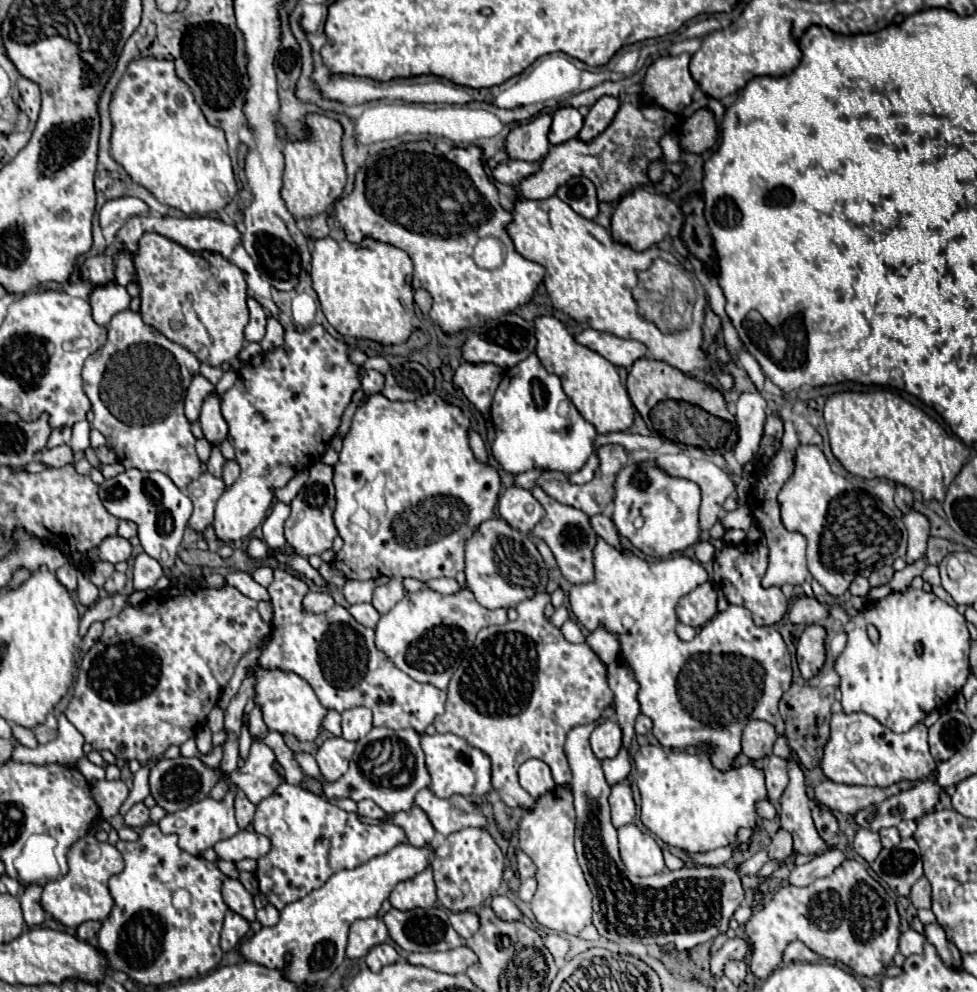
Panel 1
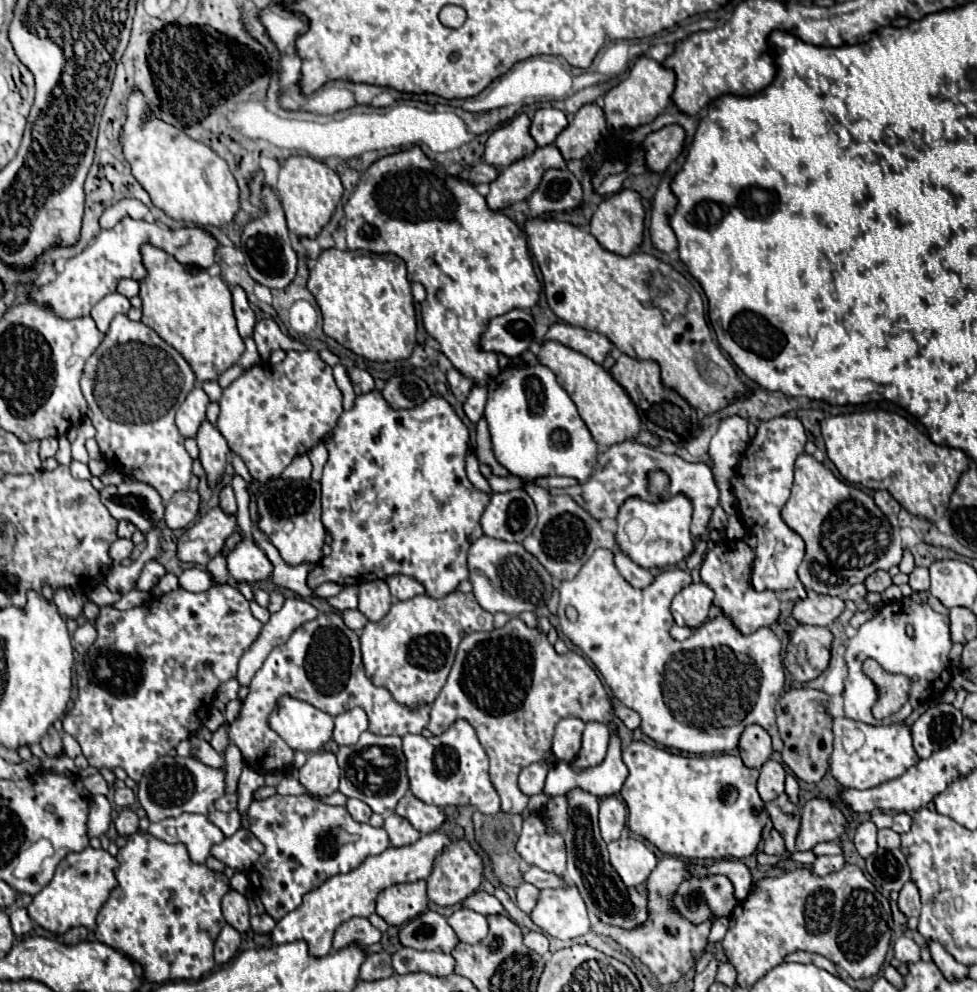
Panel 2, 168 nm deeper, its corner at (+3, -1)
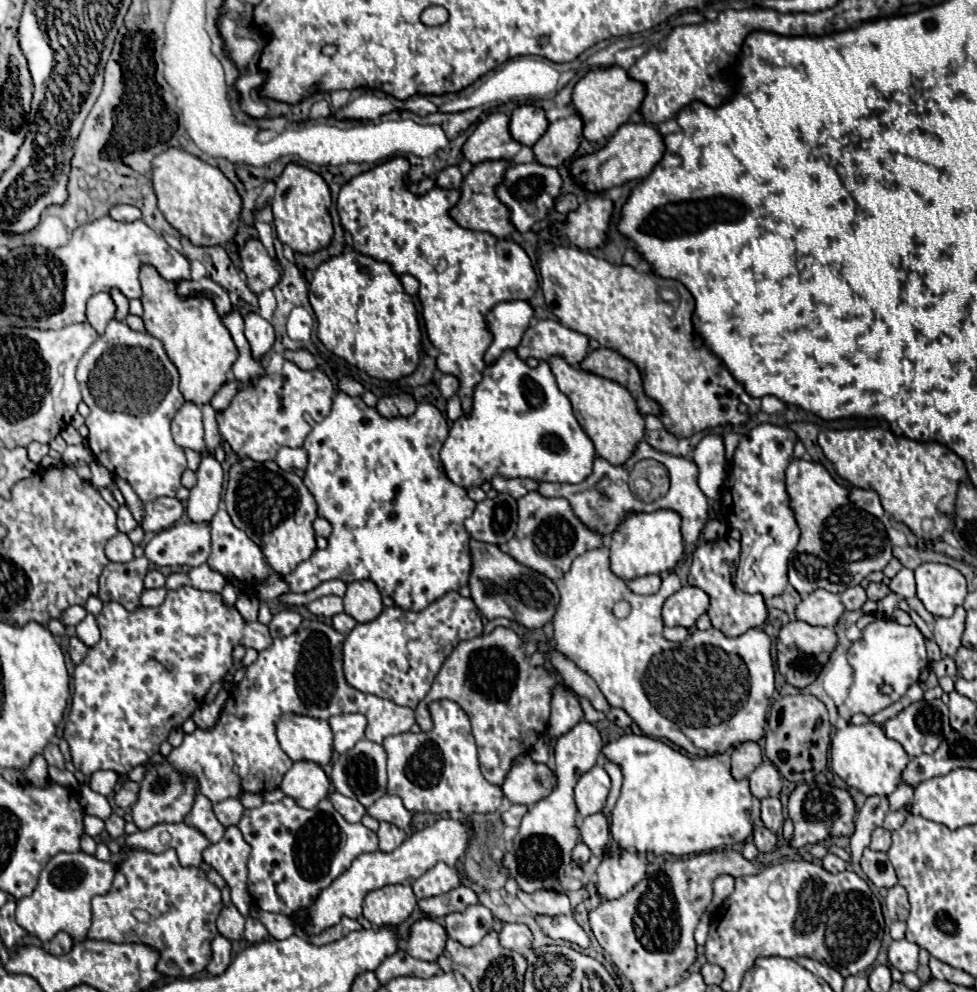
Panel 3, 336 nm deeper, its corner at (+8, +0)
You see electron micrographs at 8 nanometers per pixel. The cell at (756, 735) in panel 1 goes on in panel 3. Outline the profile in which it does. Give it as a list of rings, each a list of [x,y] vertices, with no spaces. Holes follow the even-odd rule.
[[[744,741],[732,751],[732,775],[736,779],[748,777],[762,763],[762,749],[756,741]]]

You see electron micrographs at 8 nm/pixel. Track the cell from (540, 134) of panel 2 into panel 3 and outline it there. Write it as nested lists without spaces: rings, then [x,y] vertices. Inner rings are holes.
[[[522,105],[512,111],[510,133],[522,145],[534,145],[548,129],[548,119],[542,107]]]

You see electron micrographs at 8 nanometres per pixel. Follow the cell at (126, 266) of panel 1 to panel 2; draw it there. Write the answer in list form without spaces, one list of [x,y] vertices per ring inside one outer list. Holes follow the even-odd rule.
[[[121,280],[119,286],[117,286],[117,292],[123,294],[125,298],[133,298],[139,294],[139,282],[135,280]]]

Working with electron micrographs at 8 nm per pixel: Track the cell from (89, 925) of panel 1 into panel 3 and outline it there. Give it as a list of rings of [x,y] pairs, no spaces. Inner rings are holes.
[[[58,933],[52,941],[50,941],[50,953],[52,955],[62,955],[62,953],[66,953],[70,947],[74,945],[74,939],[68,935],[68,933]]]

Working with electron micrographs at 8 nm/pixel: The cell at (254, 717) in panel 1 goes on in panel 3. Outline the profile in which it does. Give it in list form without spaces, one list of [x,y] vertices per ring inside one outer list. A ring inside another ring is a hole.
[[[304,619],[296,633],[274,639],[274,643],[260,651],[258,659],[246,667],[246,675],[232,689],[216,727],[212,731],[196,729],[186,735],[184,743],[172,749],[166,761],[176,769],[198,777],[200,793],[216,803],[238,797],[244,791],[264,793],[280,785],[284,773],[294,765],[276,739],[276,719],[284,711],[296,711],[316,719],[328,719],[340,713],[362,713],[368,719],[366,739],[374,743],[410,731],[416,723],[412,709],[402,709],[388,699],[360,693],[344,681],[344,637],[344,633],[324,621]],[[224,711],[230,717],[224,717]]]

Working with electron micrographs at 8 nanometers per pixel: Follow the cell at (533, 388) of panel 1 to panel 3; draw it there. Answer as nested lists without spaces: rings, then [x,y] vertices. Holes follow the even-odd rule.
[[[508,349],[502,357],[484,369],[482,381],[474,389],[474,411],[470,417],[460,417],[454,421],[450,435],[440,451],[446,475],[460,487],[474,487],[490,481],[494,475],[502,477],[528,477],[536,481],[562,481],[580,483],[592,473],[594,445],[590,437],[578,425],[570,401],[560,393],[554,375],[546,361],[540,361],[536,369],[528,367],[516,357],[516,351]]]

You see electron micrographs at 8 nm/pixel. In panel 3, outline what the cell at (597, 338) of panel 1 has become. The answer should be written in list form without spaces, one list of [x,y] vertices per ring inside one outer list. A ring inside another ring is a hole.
[[[542,319],[538,321],[534,327],[528,327],[524,337],[522,337],[522,343],[518,345],[516,353],[520,359],[528,359],[528,357],[536,357],[540,361],[548,361],[552,355],[562,355],[572,367],[578,367],[584,357],[588,355],[588,347],[590,347],[590,341],[586,335],[578,333],[578,331],[572,331],[568,327],[564,327],[560,321],[552,321],[552,319]]]

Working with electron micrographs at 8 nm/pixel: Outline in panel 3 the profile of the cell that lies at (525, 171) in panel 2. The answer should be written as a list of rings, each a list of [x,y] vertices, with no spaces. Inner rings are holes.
[[[484,161],[484,163],[476,165],[474,171],[464,177],[462,197],[460,197],[458,205],[450,211],[450,215],[462,227],[474,229],[474,231],[488,231],[498,239],[512,235],[512,231],[515,231],[515,228],[512,221],[510,221],[510,211],[496,197],[496,185],[500,185],[500,181],[504,181],[504,173],[506,173],[508,167],[512,167],[512,161]]]

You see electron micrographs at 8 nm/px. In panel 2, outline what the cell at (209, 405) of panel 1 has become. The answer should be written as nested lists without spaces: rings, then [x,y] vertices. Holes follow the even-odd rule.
[[[205,420],[205,426],[197,432],[197,446],[199,446],[199,462],[205,470],[209,488],[215,488],[221,482],[225,472],[225,462],[229,454],[229,446],[221,432]]]

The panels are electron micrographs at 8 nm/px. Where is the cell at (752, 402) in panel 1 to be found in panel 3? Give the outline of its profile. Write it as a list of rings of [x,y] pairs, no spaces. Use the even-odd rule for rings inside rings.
[[[716,433],[706,435],[694,451],[694,463],[698,465],[698,485],[712,501],[720,501],[720,489],[726,479],[726,449],[724,439]]]

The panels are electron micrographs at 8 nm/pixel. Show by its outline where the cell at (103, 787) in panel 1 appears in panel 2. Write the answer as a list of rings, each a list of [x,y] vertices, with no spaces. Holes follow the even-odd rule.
[[[117,788],[115,794],[113,794],[113,802],[119,808],[127,808],[127,806],[131,806],[135,802],[135,794],[133,794],[131,788]]]

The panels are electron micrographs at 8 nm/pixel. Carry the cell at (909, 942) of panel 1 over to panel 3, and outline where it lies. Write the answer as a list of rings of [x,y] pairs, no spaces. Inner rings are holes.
[[[906,939],[892,941],[888,947],[888,959],[890,965],[894,965],[898,971],[916,971],[918,967],[918,945],[910,943]]]

